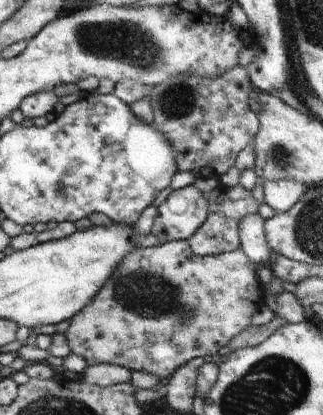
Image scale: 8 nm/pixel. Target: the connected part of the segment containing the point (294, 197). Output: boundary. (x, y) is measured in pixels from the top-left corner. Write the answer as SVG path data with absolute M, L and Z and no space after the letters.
M289 179L272 181L265 180L264 203L269 205L275 213L281 214L288 211L301 199L307 189L303 183Z

